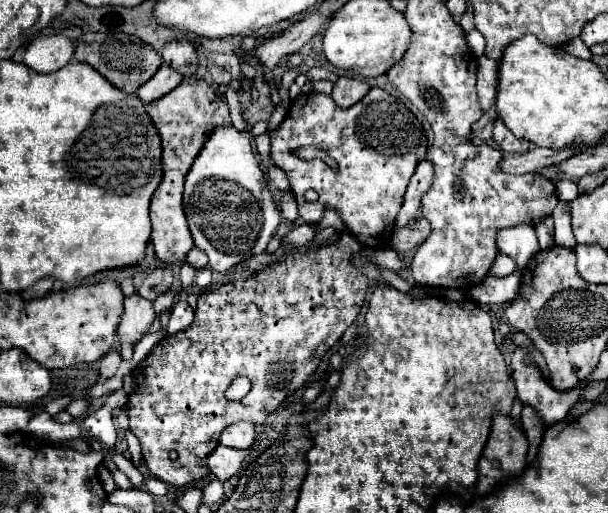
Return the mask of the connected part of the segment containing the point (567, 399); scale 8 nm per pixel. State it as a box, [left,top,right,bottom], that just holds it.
[512,349,584,429]

